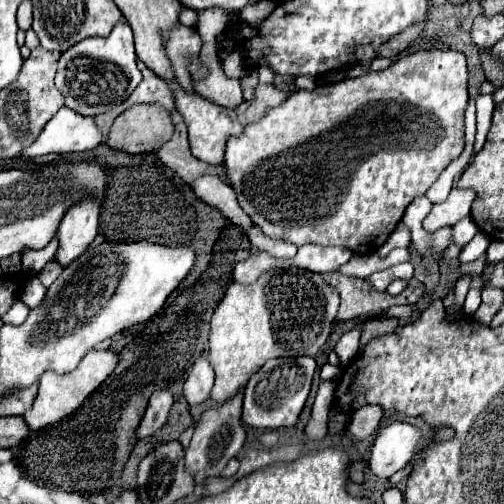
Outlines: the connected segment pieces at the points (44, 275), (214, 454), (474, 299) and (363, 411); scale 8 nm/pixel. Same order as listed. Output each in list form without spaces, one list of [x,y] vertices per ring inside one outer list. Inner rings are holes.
[[[50,261],[50,263],[48,263],[48,265],[38,273],[38,279],[40,279],[40,283],[42,283],[42,285],[46,285],[46,287],[48,287],[48,285],[58,277],[58,273],[60,273],[60,271],[62,271],[62,267],[60,267],[56,261]]]
[[[242,389],[236,393],[236,397],[230,397],[224,403],[218,403],[212,409],[206,409],[200,417],[200,421],[196,423],[192,441],[186,449],[186,469],[188,473],[196,475],[198,471],[206,471],[208,477],[212,475],[220,475],[222,469],[226,467],[226,463],[236,457],[236,453],[242,449],[246,433],[244,433],[244,425],[242,425]]]
[[[473,287],[469,290],[462,310],[467,315],[473,315],[478,310],[481,303],[481,290],[477,287]],[[478,291],[478,292],[477,292]]]
[[[362,405],[350,413],[350,421],[348,421],[346,429],[356,439],[366,439],[366,437],[376,433],[380,419],[382,419],[382,407],[380,405]]]

